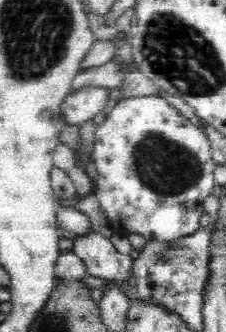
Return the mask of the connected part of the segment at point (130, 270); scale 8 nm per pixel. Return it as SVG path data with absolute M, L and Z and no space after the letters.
M93 231L74 240L72 250L83 260L89 275L128 286L129 291L137 286L135 258L121 254L109 238L100 233Z

